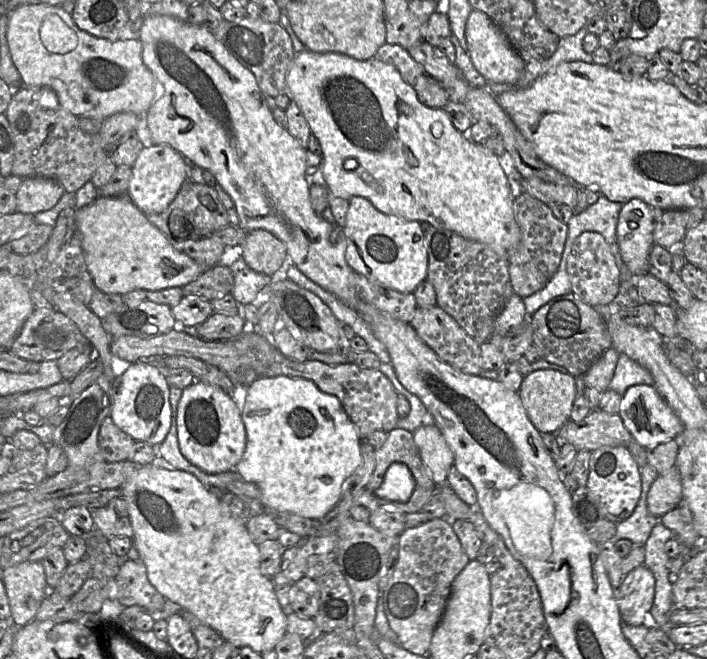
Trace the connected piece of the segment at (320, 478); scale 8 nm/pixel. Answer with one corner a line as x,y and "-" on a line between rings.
288,376
257,378
247,387
245,402
241,409
241,419
245,426
247,441
243,457
236,465
235,471
240,474
245,482
254,483
258,486
261,491
261,503
265,508
289,512
307,519
321,519
335,506
343,492
344,482
362,463
361,438
355,425
344,411
338,398
320,391
311,380

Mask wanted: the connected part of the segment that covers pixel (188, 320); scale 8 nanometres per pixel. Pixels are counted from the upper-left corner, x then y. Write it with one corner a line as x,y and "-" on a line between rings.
197,296
183,297
171,310
178,327
188,330
200,326
214,313
211,301

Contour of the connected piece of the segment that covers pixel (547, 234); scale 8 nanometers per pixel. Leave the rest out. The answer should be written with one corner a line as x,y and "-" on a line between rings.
522,192
513,203
520,240
509,254
509,276
514,293
525,298
541,290
557,271
564,250
568,225
554,216
549,206

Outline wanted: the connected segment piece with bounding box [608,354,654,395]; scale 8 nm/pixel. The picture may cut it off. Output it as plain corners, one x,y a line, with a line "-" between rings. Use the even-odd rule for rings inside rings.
619,354
608,390
613,390
624,395
628,388
637,384
653,385
654,380
652,374
627,355

